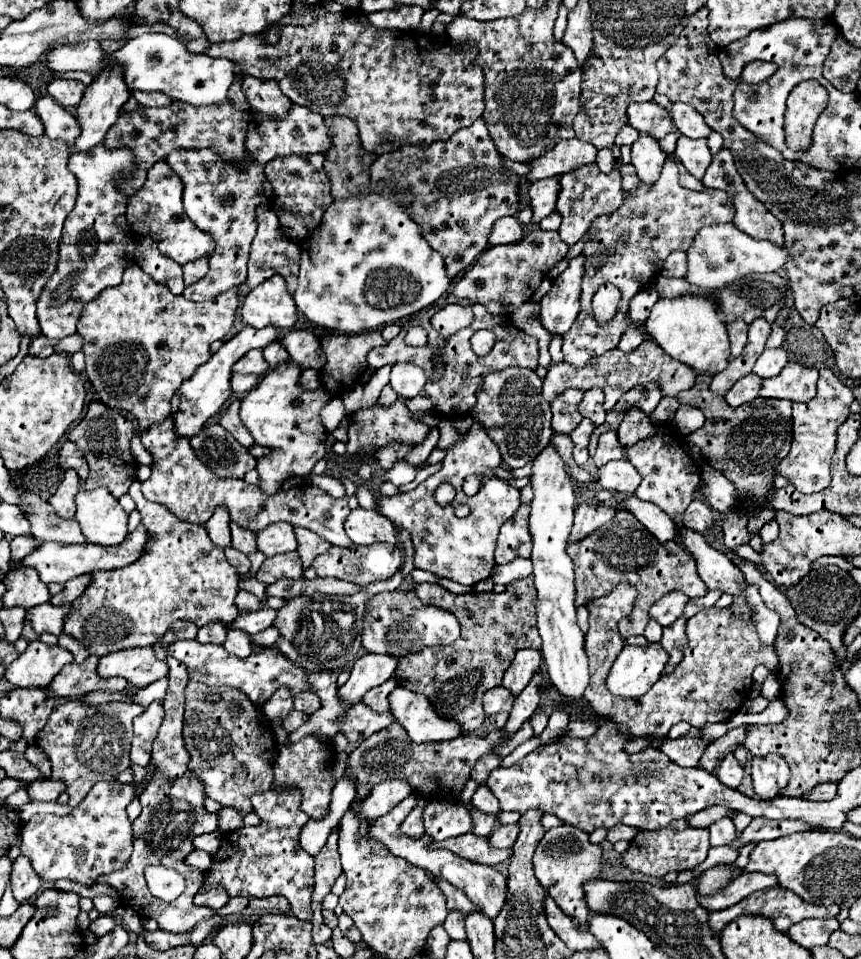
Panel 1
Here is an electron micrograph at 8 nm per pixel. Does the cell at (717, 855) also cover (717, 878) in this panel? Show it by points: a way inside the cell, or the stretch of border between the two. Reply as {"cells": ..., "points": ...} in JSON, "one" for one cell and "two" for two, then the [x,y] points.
{"cells":"two","points":[[698,877],[701,876],[701,874],[704,871],[707,871],[712,867],[717,867],[721,864],[734,867]]}

